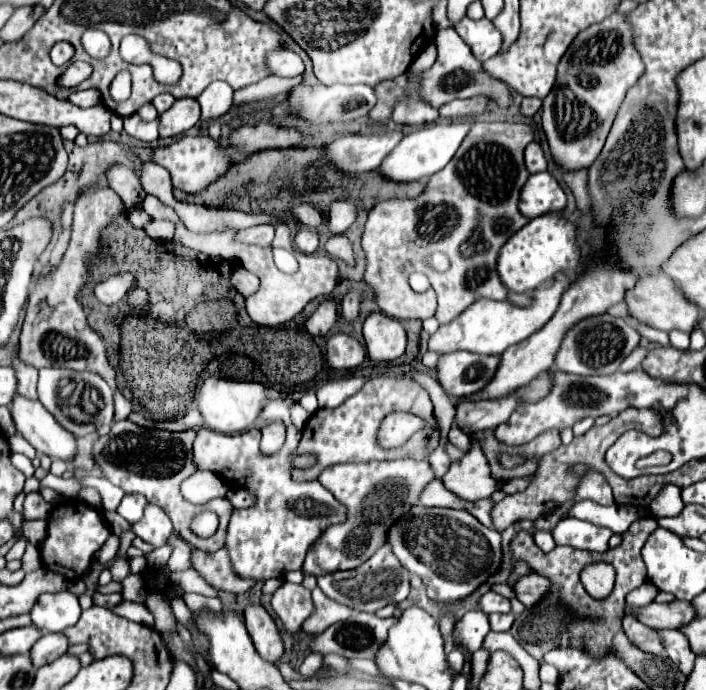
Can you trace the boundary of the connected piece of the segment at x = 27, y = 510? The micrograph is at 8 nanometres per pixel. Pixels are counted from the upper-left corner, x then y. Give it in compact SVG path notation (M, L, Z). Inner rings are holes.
M35 490L35 492L29 492L25 494L25 504L23 504L23 516L27 520L33 520L33 518L47 518L51 514L51 504L47 504L41 496L41 490Z

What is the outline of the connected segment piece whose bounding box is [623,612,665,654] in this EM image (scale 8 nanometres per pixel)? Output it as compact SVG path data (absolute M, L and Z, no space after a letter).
M627 612L625 618L623 618L623 630L633 640L633 644L639 646L641 650L651 652L651 654L663 654L665 652L659 630L645 626L631 612Z

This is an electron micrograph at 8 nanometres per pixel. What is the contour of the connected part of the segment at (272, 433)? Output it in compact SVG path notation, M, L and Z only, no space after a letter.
M273 422L273 424L265 426L265 428L261 428L261 432L263 432L261 450L263 450L265 454L273 454L273 452L277 452L277 450L283 446L283 440L285 440L285 434L287 434L285 424Z

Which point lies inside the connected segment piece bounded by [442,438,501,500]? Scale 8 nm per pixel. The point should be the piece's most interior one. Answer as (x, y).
(470, 478)

